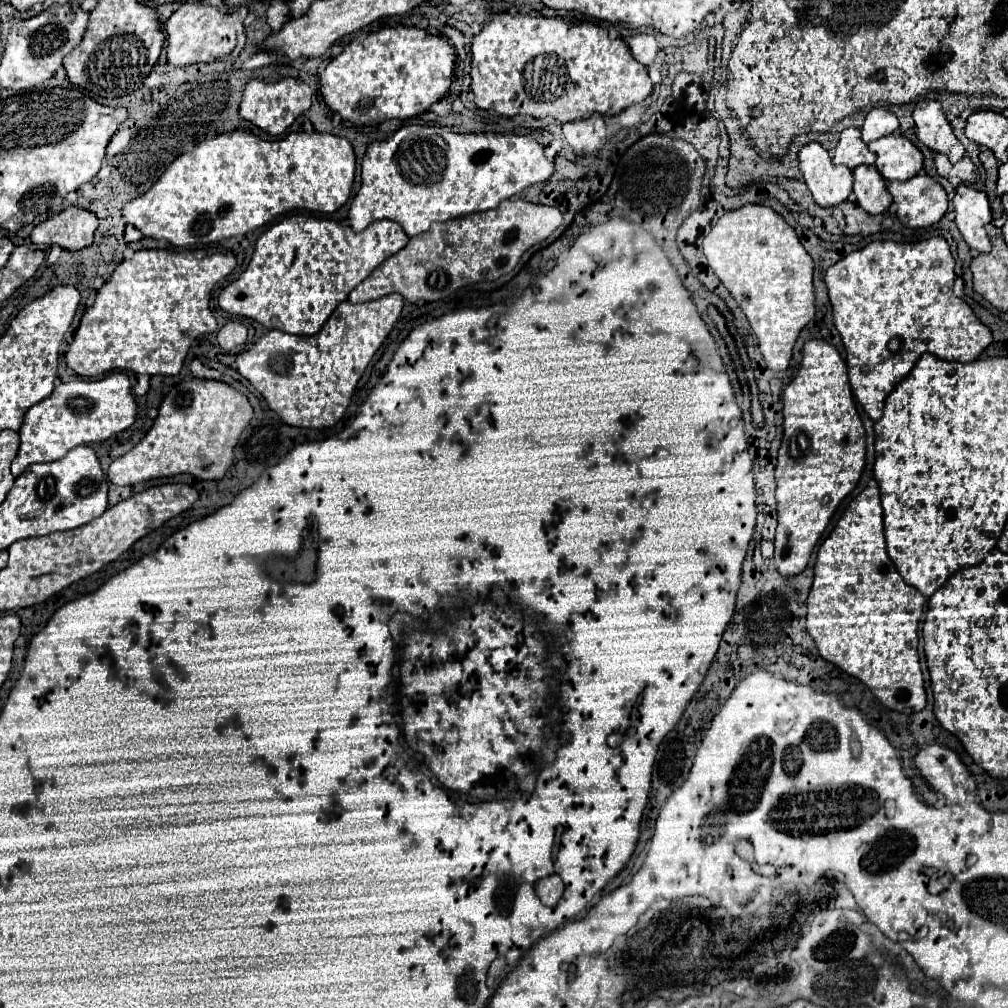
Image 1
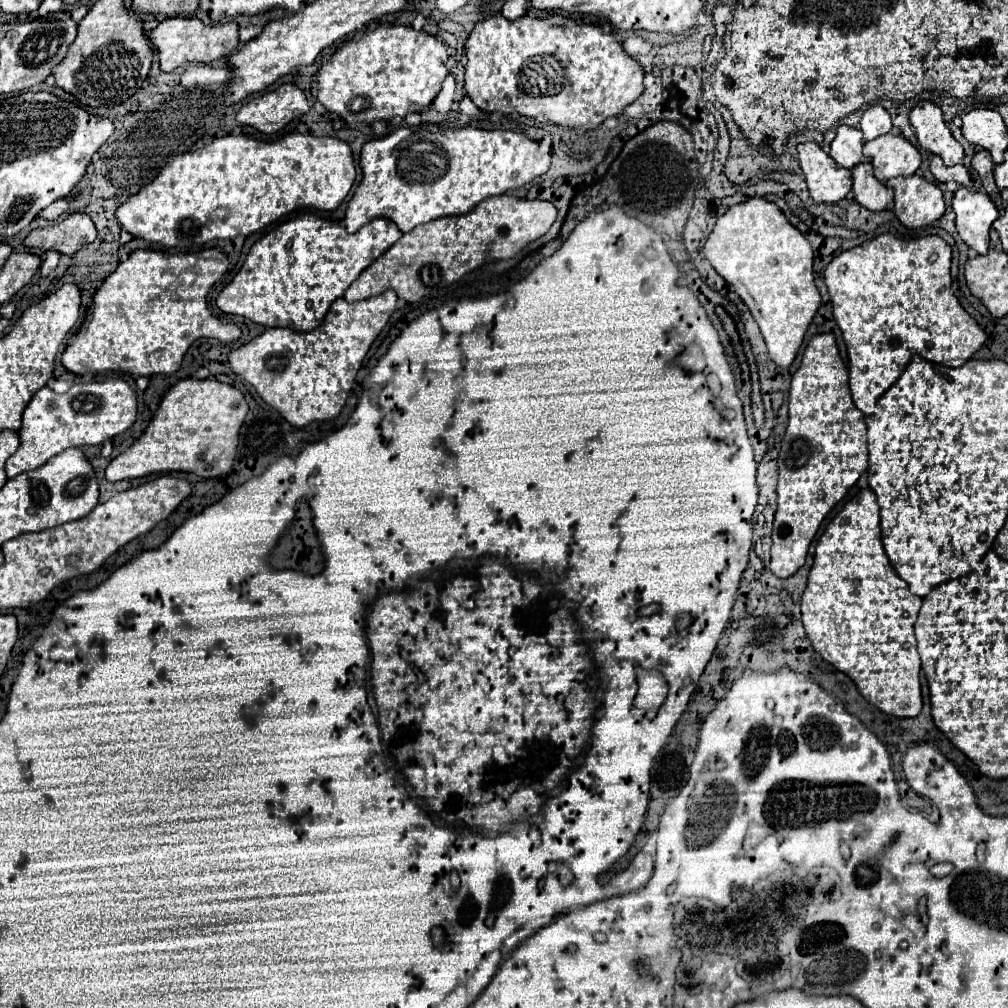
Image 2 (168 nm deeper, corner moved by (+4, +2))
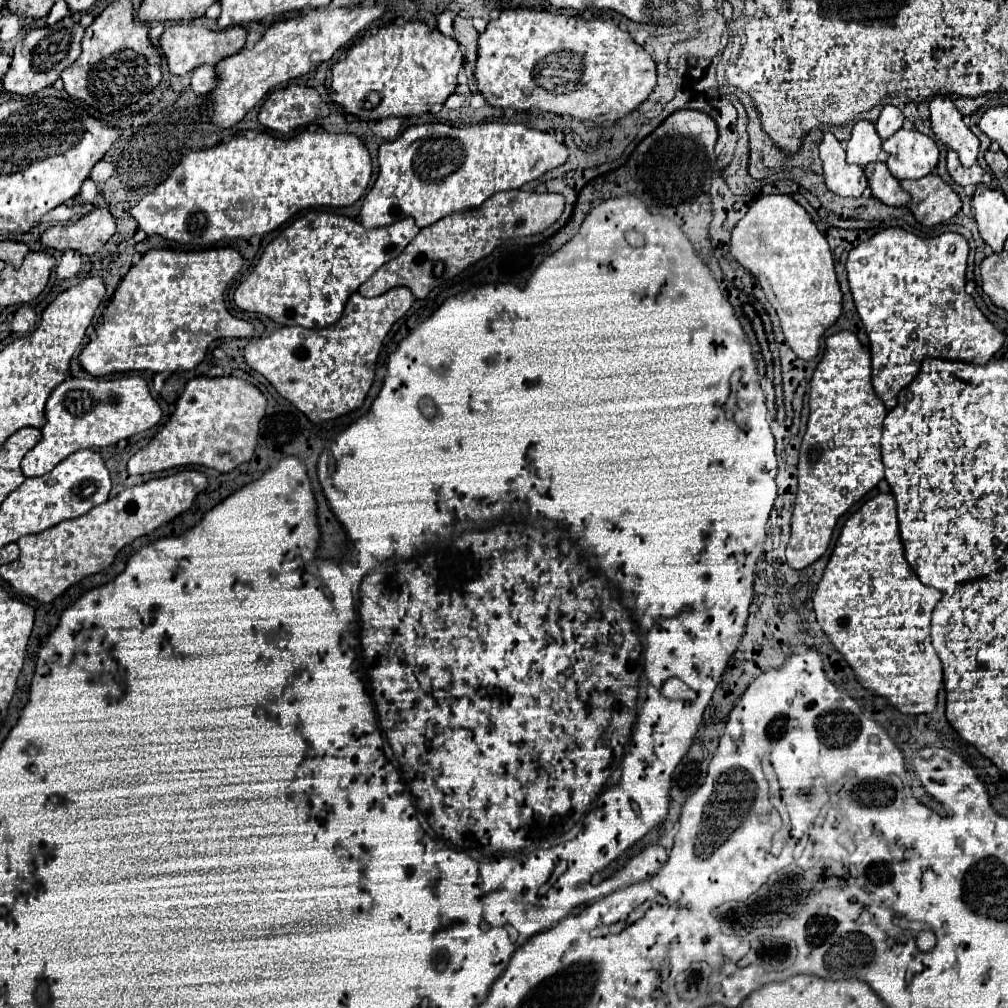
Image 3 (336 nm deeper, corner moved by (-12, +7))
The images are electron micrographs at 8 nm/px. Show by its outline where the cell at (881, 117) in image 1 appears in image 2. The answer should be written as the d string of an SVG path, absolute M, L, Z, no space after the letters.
M878 104L870 106L870 108L864 112L864 116L860 118L860 130L862 130L862 134L864 134L864 142L874 140L874 138L878 138L878 136L882 136L882 134L888 134L890 128L892 128L892 118L890 118L890 114L888 114L882 106L878 106Z

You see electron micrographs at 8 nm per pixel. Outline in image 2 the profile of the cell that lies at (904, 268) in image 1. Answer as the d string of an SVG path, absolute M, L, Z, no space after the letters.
M880 234L868 244L868 248L858 246L844 250L826 266L824 282L832 298L834 320L838 322L848 348L852 398L864 414L876 412L878 398L900 378L914 354L920 354L924 360L936 364L962 366L984 344L984 330L960 306L956 294L952 292L950 254L952 248L940 236L902 240L892 234Z

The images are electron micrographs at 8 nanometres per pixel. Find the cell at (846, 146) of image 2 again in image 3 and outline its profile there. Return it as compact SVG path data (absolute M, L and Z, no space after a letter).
M858 121L846 145L846 161L856 163L860 167L874 161L886 161L886 153L882 151L880 145L882 139L878 137L874 125L870 121Z

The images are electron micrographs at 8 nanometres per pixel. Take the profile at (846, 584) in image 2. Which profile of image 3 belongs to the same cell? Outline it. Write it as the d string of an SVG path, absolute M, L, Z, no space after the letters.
M880 493L866 501L848 517L826 565L822 581L814 593L814 613L834 647L854 669L858 683L880 697L886 697L900 713L920 715L936 709L936 697L942 687L942 663L930 643L930 615L942 593L916 577L904 559L904 547L898 533L896 501L890 493Z

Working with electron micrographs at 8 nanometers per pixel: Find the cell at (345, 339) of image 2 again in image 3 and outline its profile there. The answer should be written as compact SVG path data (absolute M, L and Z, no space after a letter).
M396 287L372 299L354 293L334 325L326 329L282 327L264 339L248 343L244 349L246 363L264 375L272 387L294 403L312 423L336 419L362 407L364 397L374 383L382 341L412 303L414 295L408 287Z

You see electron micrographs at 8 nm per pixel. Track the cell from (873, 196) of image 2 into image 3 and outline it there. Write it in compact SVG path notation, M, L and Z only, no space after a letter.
M870 163L864 169L868 177L868 185L872 189L872 195L878 197L884 205L890 207L902 207L908 203L910 195L900 187L898 179L892 177L886 163Z

